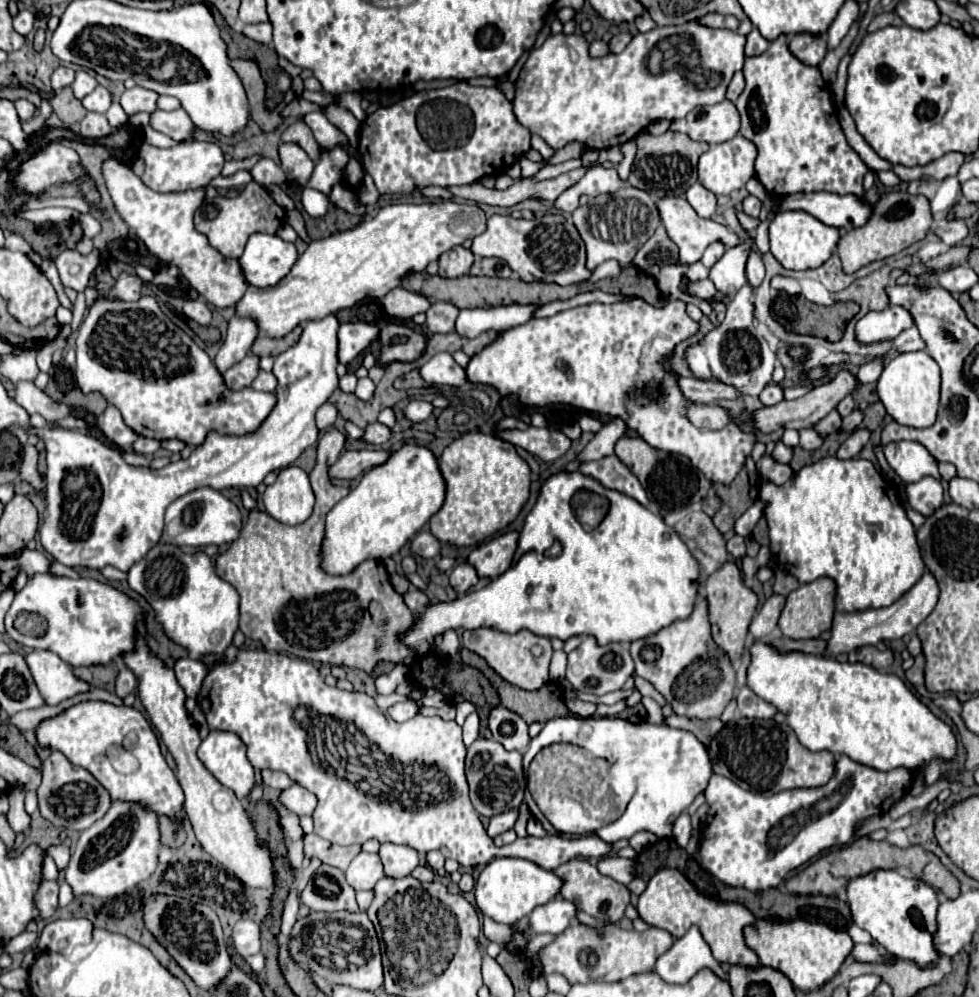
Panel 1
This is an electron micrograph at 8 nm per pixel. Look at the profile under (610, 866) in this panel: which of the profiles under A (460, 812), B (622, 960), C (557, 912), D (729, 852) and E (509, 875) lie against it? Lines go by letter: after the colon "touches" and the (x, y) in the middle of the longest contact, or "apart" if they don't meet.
A: touches (602, 857)
B: apart
C: apart
D: apart
E: apart

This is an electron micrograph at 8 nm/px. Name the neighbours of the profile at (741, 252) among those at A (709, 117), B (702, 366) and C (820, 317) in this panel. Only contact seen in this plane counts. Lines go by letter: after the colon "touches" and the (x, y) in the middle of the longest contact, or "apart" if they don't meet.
A: apart
B: touches (736, 293)
C: apart

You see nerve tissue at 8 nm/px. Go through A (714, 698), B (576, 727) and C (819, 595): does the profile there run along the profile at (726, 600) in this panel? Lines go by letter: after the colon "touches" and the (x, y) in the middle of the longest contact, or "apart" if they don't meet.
A: touches (711, 628)
B: apart
C: apart

